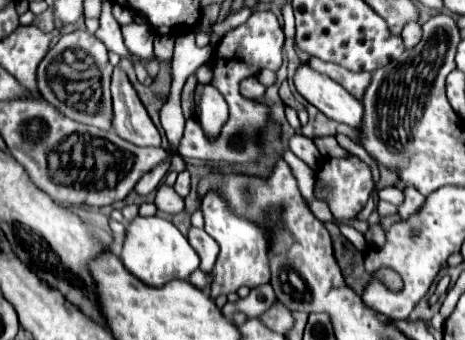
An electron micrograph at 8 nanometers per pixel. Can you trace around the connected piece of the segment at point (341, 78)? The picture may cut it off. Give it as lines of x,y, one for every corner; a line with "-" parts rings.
310,58
308,62
316,72
322,72
322,74
328,74
334,82
338,82
342,88
346,88
356,100
362,100
364,98
364,92
372,80
372,74
370,72
350,72
350,70
344,70
342,66
336,66
332,62
322,62
318,58

